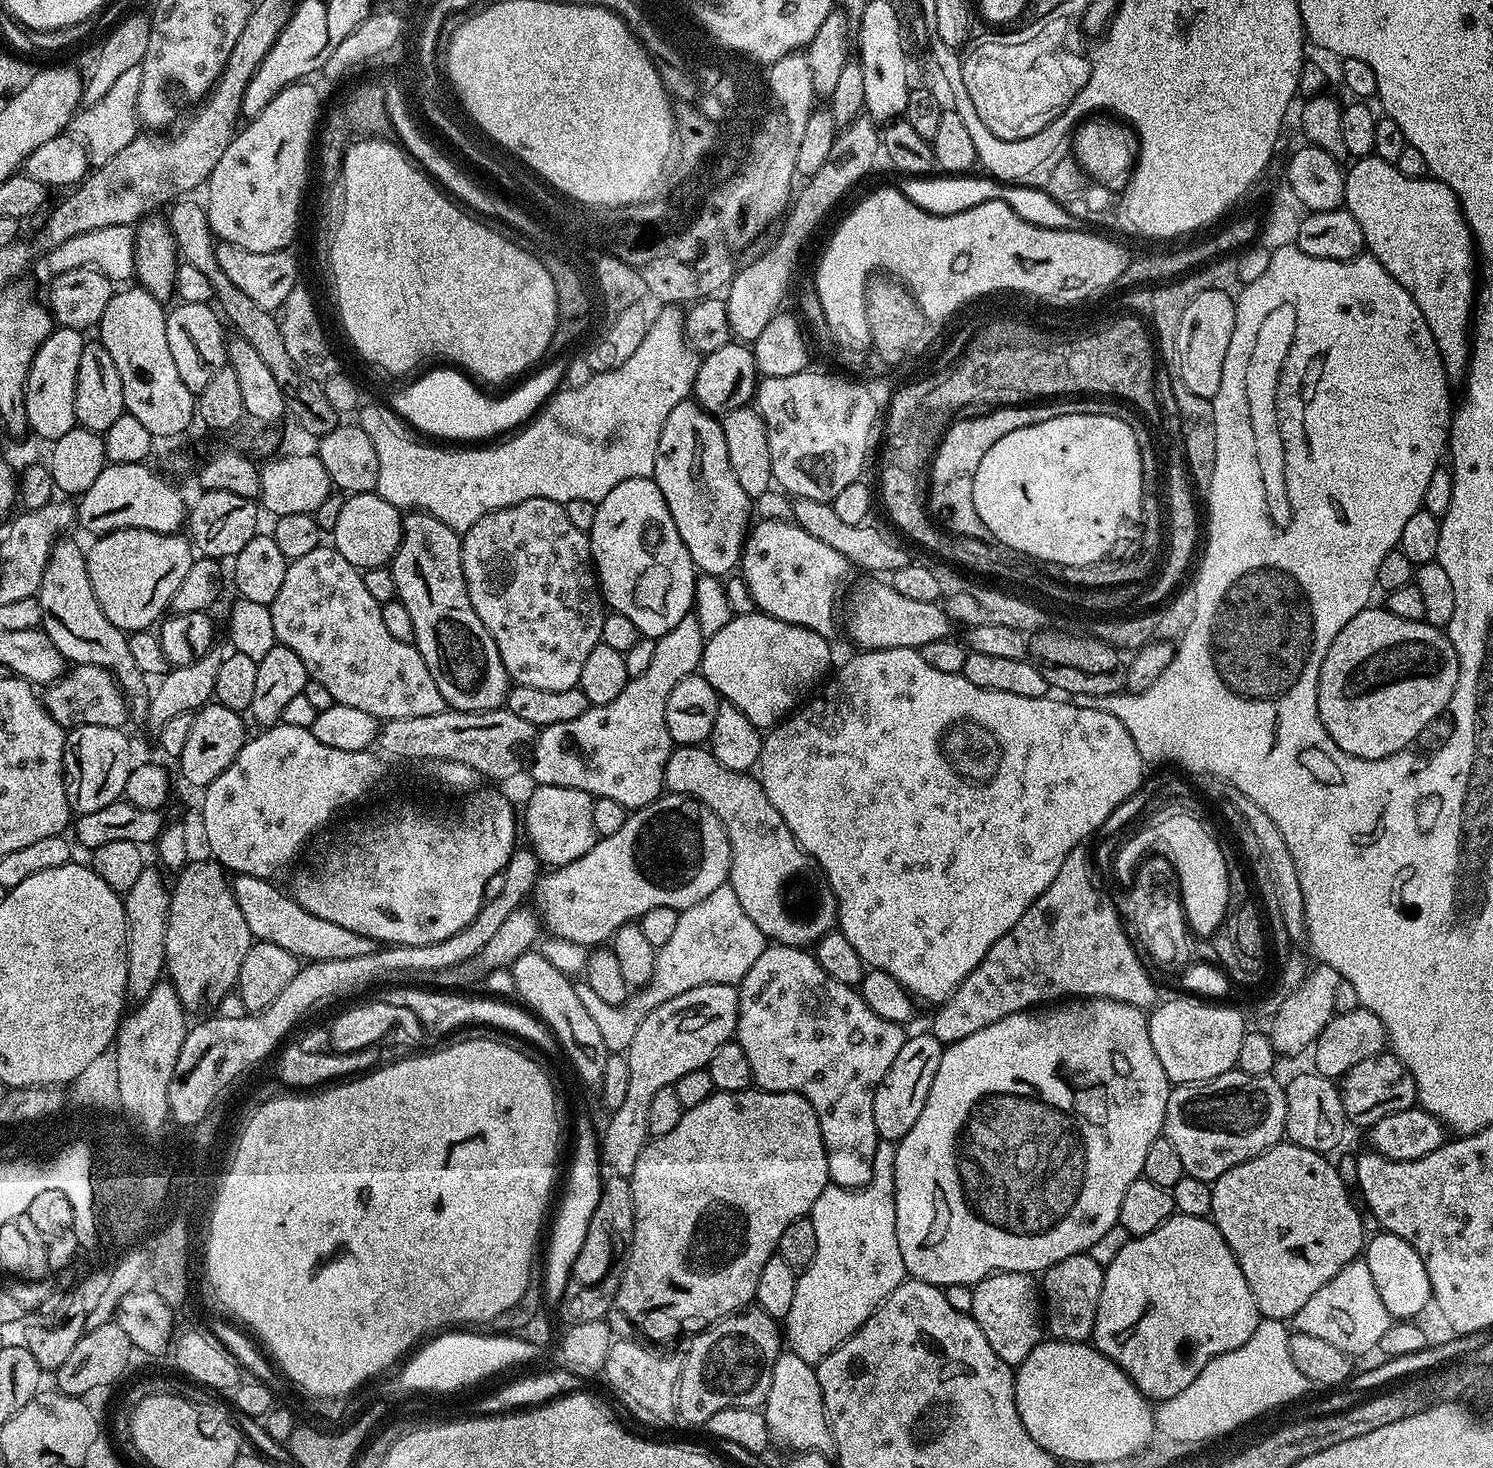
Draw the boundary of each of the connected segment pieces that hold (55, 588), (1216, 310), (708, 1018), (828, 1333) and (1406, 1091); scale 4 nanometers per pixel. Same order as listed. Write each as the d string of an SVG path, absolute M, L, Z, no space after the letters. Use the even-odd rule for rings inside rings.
M69 538L57 540L46 570L42 574L38 599L42 606L42 630L54 646L73 665L102 666L112 674L128 698L128 715L133 721L147 721L150 710L150 684L134 662L127 645L128 636L98 606L94 586L90 586L88 558L85 549Z
M1211 288L1202 290L1186 307L1188 316L1196 320L1196 332L1192 332L1192 344L1188 344L1188 356L1178 364L1178 379L1186 384L1193 394L1211 400L1222 386L1222 362L1226 362L1226 350L1230 350L1230 334L1234 334L1236 300L1232 292Z
M707 984L694 986L678 998L670 998L658 1007L645 1011L644 1020L636 1026L636 1033L627 1050L630 1066L630 1083L622 1106L611 1113L612 1116L599 1137L600 1159L609 1173L631 1177L638 1154L649 1142L650 1101L658 1090L678 1082L682 1074L690 1070L707 1068L710 1058L718 1046L729 1043L735 1037L738 1022L737 985Z
M880 1143L874 1154L872 1177L866 1186L839 1188L837 1184L829 1183L822 1194L818 1194L818 1202L814 1202L810 1219L814 1234L818 1237L818 1251L807 1270L797 1275L794 1302L790 1305L790 1314L782 1321L787 1347L798 1354L802 1362L815 1366L822 1358L826 1358L826 1354L838 1350L838 1346L847 1342L866 1322L866 1318L874 1314L880 1303L894 1290L898 1290L898 1286L906 1279L894 1218L895 1153L895 1143Z
M1388 1050L1380 1052L1374 1058L1366 1058L1366 1062L1358 1062L1358 1066L1354 1066L1343 1076L1338 1087L1344 1118L1349 1125L1371 1126L1382 1118L1398 1114L1417 1103L1414 1074L1410 1074L1406 1065Z

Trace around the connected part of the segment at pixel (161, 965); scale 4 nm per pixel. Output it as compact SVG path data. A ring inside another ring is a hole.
M146 866L142 870L142 874L138 874L138 878L134 881L134 886L130 886L130 890L126 893L123 893L122 896L124 902L124 913L126 914L127 995L131 997L131 999L133 996L133 1001L136 1002L144 1000L146 998L146 994L150 994L150 990L154 990L154 986L161 983L162 977L166 972L166 928L170 888L168 884L167 886L164 885L163 874L165 875L165 873L161 871L159 867L156 868L152 868L152 866Z

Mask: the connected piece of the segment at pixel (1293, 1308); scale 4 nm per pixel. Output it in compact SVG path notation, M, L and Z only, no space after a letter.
M1281 1142L1272 1148L1267 1148L1262 1154L1258 1154L1238 1166L1226 1170L1226 1174L1222 1174L1217 1180L1211 1181L1212 1215L1210 1219L1222 1234L1222 1238L1226 1238L1226 1242L1242 1270L1242 1274L1246 1278L1246 1282L1250 1286L1250 1294L1254 1294L1254 1302L1265 1321L1291 1321L1298 1314L1298 1310L1302 1310L1302 1306L1306 1306L1306 1302L1310 1302L1311 1296L1318 1294L1318 1290L1322 1290L1322 1286L1326 1286L1326 1282L1330 1282L1330 1278L1334 1278L1334 1274L1338 1274L1350 1261L1357 1259L1365 1247L1364 1224L1360 1221L1360 1216L1356 1213L1351 1198L1348 1197L1348 1188L1344 1185L1339 1170L1328 1160L1331 1159L1323 1152L1306 1150L1302 1146L1291 1142Z

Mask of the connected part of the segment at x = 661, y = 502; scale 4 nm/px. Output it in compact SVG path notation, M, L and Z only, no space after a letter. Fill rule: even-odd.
M643 476L618 482L596 505L590 539L597 581L604 577L604 556L676 556L676 564L664 564L664 572L660 572L660 564L648 564L648 568L636 568L632 564L628 572L620 568L616 576L608 576L608 593L603 596L605 605L611 611L626 614L638 626L641 637L648 638L648 612L656 612L660 580L694 580L690 550L686 550L682 534L678 534L678 526L670 518L666 498L660 496L655 479ZM668 568L680 568L680 572L668 572Z

